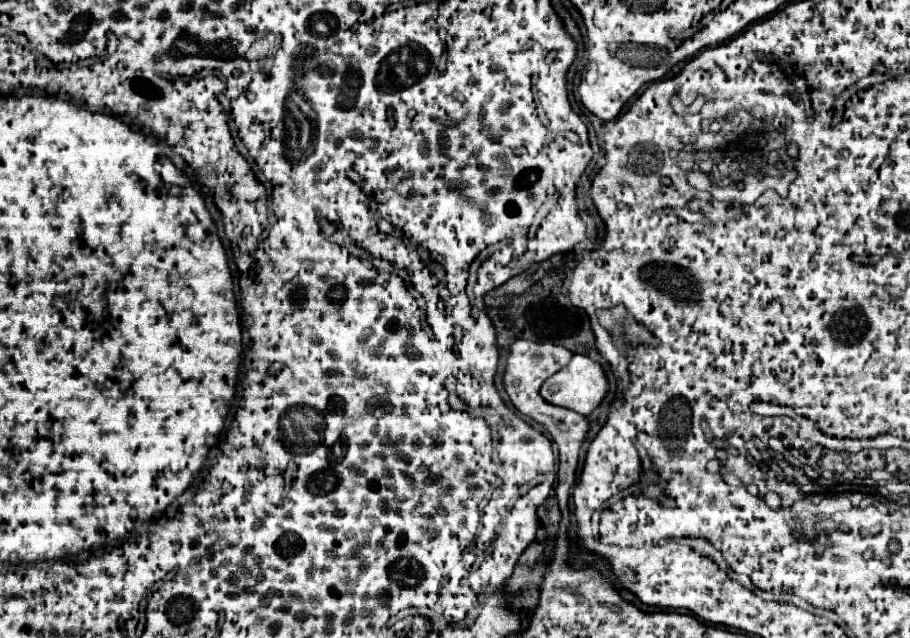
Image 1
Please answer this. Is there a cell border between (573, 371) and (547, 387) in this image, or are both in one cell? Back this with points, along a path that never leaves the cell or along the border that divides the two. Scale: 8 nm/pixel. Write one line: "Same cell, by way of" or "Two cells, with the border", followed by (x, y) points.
Same cell, by way of (561, 378)

